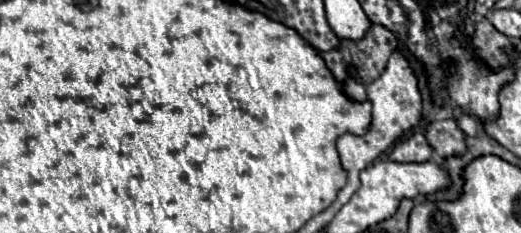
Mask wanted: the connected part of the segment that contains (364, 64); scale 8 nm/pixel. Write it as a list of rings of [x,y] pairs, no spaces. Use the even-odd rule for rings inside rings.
[[[371,23],[371,27],[369,27],[369,31],[365,33],[365,37],[361,39],[361,41],[349,41],[349,39],[339,39],[339,47],[335,47],[335,49],[331,49],[331,51],[319,51],[319,55],[323,57],[323,61],[325,61],[325,65],[329,67],[329,71],[333,73],[333,77],[339,81],[339,83],[343,83],[347,77],[349,77],[349,67],[353,67],[353,77],[359,81],[359,83],[371,83],[371,81],[375,81],[381,73],[383,73],[383,69],[385,69],[385,65],[387,65],[387,59],[389,59],[389,55],[393,53],[393,49],[397,47],[397,35],[393,33],[393,31],[389,31],[389,29],[385,29],[383,25],[375,25],[375,23]]]

